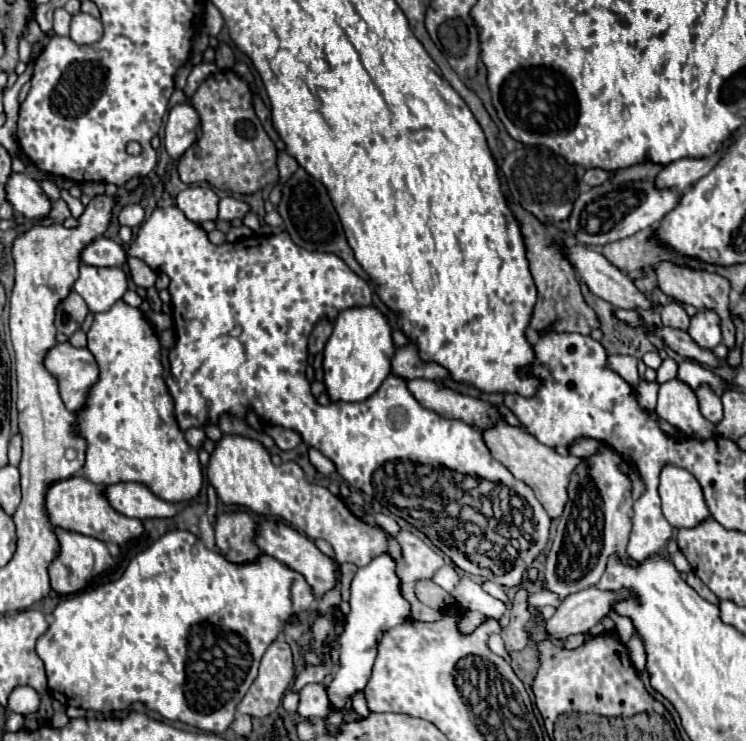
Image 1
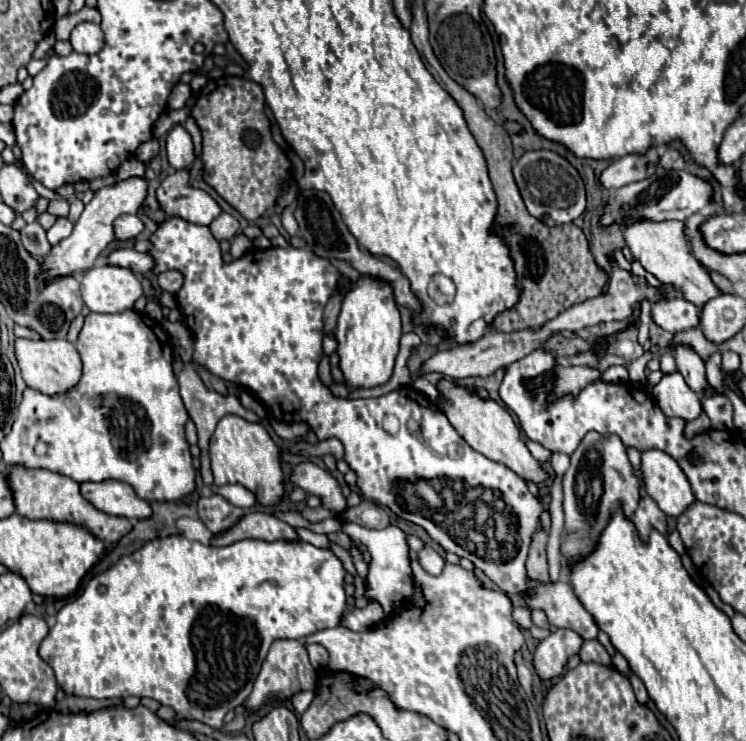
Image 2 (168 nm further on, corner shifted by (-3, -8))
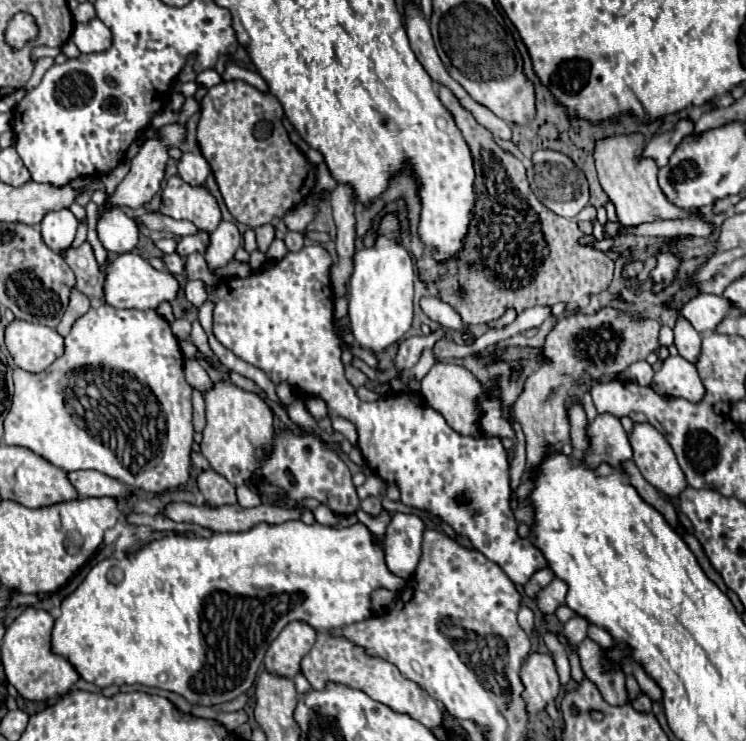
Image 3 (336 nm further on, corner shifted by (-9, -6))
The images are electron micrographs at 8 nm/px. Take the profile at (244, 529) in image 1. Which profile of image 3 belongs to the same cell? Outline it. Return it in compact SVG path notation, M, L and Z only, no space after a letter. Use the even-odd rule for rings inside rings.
M213 468L203 470L197 476L197 486L205 498L207 504L235 504L235 486L221 474L217 474Z

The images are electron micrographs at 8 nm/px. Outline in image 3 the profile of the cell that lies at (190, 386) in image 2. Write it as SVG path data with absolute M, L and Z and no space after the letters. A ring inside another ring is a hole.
M185 360L185 378L193 388L197 388L201 392L205 392L205 388L209 388L209 384L211 384L211 378L207 376L207 372L203 370L203 366L197 360Z

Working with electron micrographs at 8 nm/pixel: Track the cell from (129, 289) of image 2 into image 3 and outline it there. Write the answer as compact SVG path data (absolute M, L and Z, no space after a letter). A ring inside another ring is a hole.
M135 252L117 256L117 260L109 264L105 276L105 300L115 308L139 308L139 310L157 308L161 302L175 300L179 288L181 286L171 272L155 270L145 258L141 258Z

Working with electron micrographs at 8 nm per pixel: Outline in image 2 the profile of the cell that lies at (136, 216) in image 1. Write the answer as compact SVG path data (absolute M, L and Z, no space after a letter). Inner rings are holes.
M119 216L115 220L115 236L119 240L129 240L139 236L145 230L143 222L139 220L139 216Z

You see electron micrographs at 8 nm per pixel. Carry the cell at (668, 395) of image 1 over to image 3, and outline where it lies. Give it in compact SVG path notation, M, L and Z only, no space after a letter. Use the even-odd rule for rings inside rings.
M669 356L663 362L663 368L655 374L651 388L663 396L677 396L689 402L699 402L705 394L705 386L699 380L695 364L681 356Z

